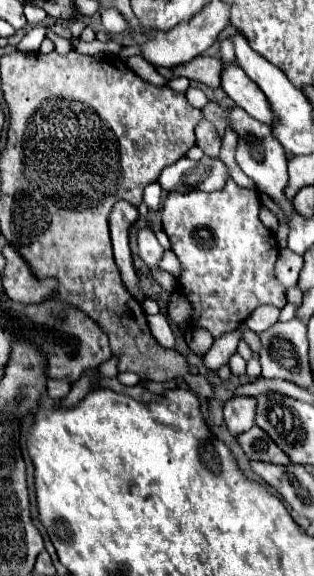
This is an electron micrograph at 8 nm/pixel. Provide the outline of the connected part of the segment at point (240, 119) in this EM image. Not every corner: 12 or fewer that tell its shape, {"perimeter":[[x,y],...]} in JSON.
{"perimeter":[[230,110],[238,166],[288,216],[286,154],[268,124]]}

